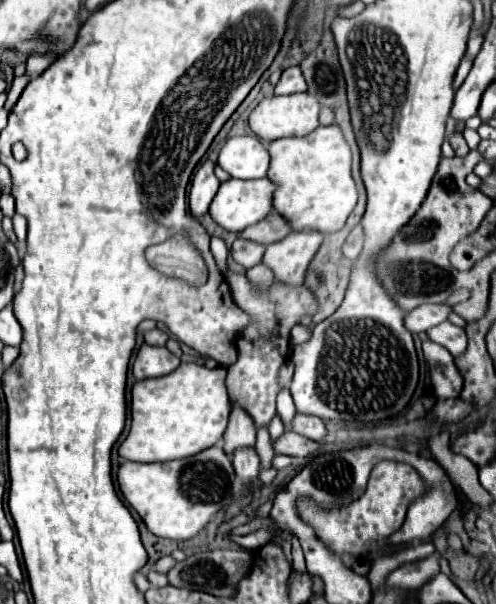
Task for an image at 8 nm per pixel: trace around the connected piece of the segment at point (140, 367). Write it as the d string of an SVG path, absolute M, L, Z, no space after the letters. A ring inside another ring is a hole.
M144 344L138 350L132 372L134 372L136 380L146 380L146 378L166 376L166 374L174 372L178 366L180 366L180 358L176 358L168 348Z

